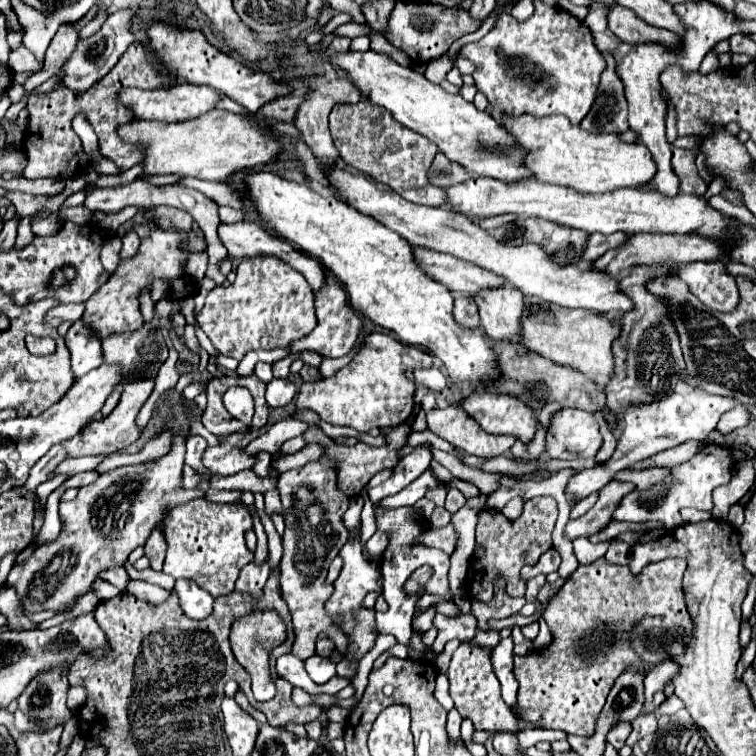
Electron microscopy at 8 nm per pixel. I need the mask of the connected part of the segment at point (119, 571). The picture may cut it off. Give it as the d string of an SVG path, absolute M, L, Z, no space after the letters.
M112 567L112 569L104 571L104 573L100 573L98 577L106 579L112 585L116 585L120 591L126 591L126 585L130 583L130 575L128 575L128 571L124 567Z

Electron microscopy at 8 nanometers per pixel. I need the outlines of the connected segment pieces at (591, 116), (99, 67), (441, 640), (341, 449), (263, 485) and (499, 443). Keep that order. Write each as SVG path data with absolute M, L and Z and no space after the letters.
M602 53L602 57L606 61L606 69L600 75L594 105L582 119L580 127L590 133L624 133L628 131L628 103L624 97L624 85L616 73L616 61L612 53Z
M120 9L106 19L106 23L102 25L102 29L98 33L94 33L92 37L84 39L84 41L78 41L76 51L70 55L68 63L64 65L64 69L60 73L60 79L68 89L72 89L78 95L84 93L86 89L90 89L96 81L100 81L118 63L122 53L134 41L134 35L130 33L130 25L128 25L132 15L134 15L134 9Z
M436 615L434 619L434 627L438 629L438 637L432 645L434 651L444 649L444 643L450 639L460 639L460 641L472 641L474 631L476 631L476 621L468 621L468 619L450 619L444 615Z
M300 409L300 411L292 413L292 419L304 421L304 423L308 425L308 429L302 433L302 437L306 439L306 443L318 443L318 445L324 449L324 453L322 453L320 459L332 459L332 461L336 461L336 483L338 483L338 489L340 489L344 495L348 495L348 497L356 497L356 495L364 489L364 485L370 481L372 475L376 475L376 473L382 471L382 469L394 467L394 465L398 463L396 449L402 447L402 445L406 445L406 437L408 437L408 433L410 433L410 427L408 427L408 425L400 425L394 433L390 433L390 435L386 437L388 445L384 445L384 447L370 447L370 445L366 445L366 443L338 445L334 439L330 439L330 437L324 435L324 431L322 431L320 425L318 425L318 423L320 423L320 417L318 417L316 413L312 413L312 411L308 411L308 409Z
M244 469L236 475L230 475L230 477L212 477L210 487L230 489L230 491L252 491L252 493L260 491L260 493L266 493L266 491L276 487L276 477L272 477L272 475L258 477L252 469Z
M450 405L446 409L430 409L426 417L428 417L428 429L432 433L464 449L470 455L478 457L502 455L516 441L514 437L508 435L484 433L484 429L480 429L480 425L456 405Z

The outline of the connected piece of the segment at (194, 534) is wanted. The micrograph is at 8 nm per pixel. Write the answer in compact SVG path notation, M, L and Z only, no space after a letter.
M196 499L188 505L180 505L168 513L162 521L164 539L168 545L164 573L174 579L196 581L212 597L222 597L234 591L234 583L242 567L252 561L254 553L246 549L245 533L252 529L249 512L241 506L229 503L212 503L208 499Z

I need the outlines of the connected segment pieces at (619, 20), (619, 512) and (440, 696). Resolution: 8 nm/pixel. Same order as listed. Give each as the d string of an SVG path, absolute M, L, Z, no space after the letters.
M622 5L608 7L606 21L608 21L608 29L620 41L628 41L628 43L648 41L648 43L662 43L666 47L676 47L680 43L680 39L672 31L648 25L646 21L636 17L628 7L622 7Z
M706 445L688 463L672 467L672 471L674 471L672 483L656 485L654 489L650 489L646 493L634 491L628 497L624 497L624 501L620 503L620 509L616 509L612 519L618 519L618 521L662 521L668 529L678 527L682 523L680 521L682 507L712 511L712 489L718 485L726 485L730 481L732 465L734 465L734 461L730 459L730 449Z
M440 673L440 675L438 675L434 695L436 695L438 703L440 703L446 711L450 711L450 709L454 707L454 701L450 699L450 693L448 693L448 677L446 677L446 673Z

